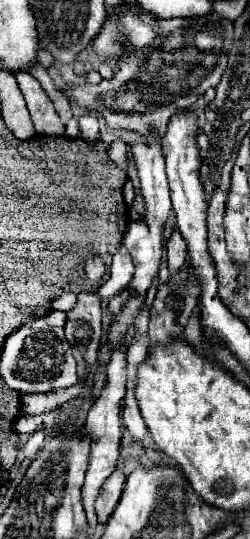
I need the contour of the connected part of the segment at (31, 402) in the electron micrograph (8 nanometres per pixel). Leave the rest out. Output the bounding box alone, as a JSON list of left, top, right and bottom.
[19,382,85,416]

